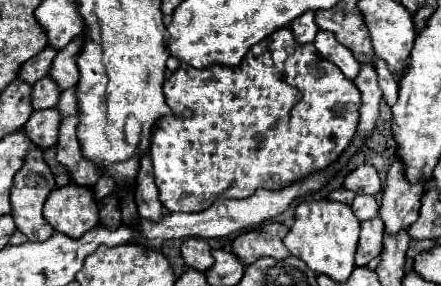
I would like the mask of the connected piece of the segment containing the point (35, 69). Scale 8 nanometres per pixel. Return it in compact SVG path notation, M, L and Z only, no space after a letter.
M46 47L42 53L38 53L36 57L32 57L32 59L28 59L24 65L26 65L26 71L24 71L24 67L20 67L20 71L18 71L18 79L24 79L26 83L36 83L38 79L42 79L42 77L46 77L48 75L48 71L50 71L50 63L52 63L52 59L56 57L56 49L52 49L52 47Z

